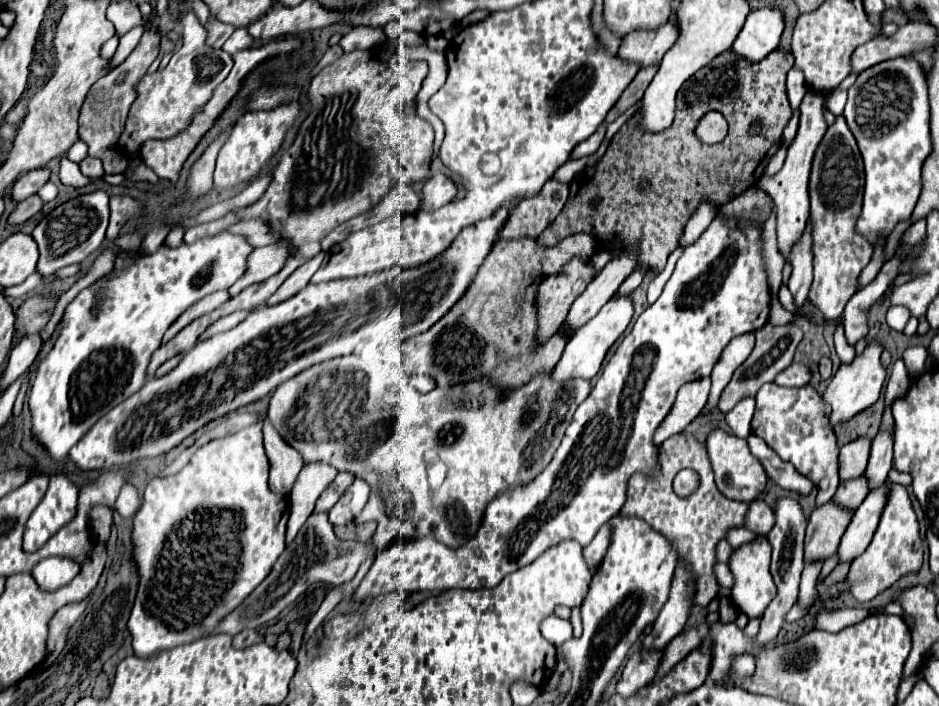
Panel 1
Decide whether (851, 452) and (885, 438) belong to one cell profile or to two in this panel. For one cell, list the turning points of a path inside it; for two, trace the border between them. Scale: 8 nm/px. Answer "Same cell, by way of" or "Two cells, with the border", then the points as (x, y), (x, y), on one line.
Two cells, with the border (863, 476), (868, 464), (872, 440)

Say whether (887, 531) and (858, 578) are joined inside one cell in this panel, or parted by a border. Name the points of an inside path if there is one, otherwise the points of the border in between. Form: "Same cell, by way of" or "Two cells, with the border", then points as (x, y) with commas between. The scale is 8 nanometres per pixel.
Same cell, by way of (884, 546)

